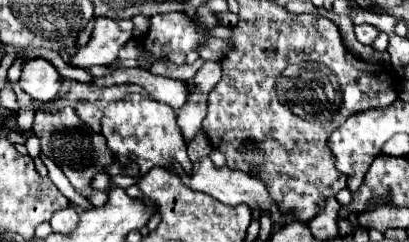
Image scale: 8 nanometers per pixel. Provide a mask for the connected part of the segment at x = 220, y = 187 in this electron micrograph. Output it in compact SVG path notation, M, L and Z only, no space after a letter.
M203 156L199 158L195 164L193 164L193 170L191 174L183 174L181 176L183 184L189 186L191 190L199 190L199 192L205 192L209 196L213 196L215 200L223 202L223 204L229 204L229 206L237 206L237 204L249 204L251 208L259 208L259 210L269 210L273 222L277 224L285 224L285 222L293 222L293 216L281 216L281 212L277 212L277 204L273 204L273 198L269 196L265 184L261 180L257 180L255 176L249 176L241 170L231 170L227 166L221 166L217 168L209 156Z

